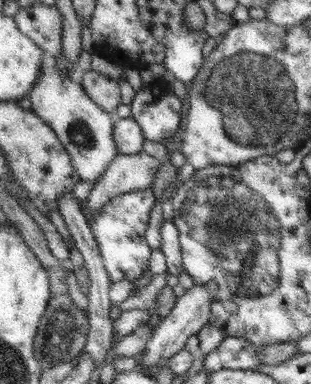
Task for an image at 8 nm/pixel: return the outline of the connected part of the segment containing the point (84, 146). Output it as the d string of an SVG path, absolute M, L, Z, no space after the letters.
M41 65L38 81L31 87L29 97L33 112L52 128L60 144L64 145L78 178L96 184L110 162L119 155L112 139L114 115L94 103L80 84L72 82L68 73L54 65Z

